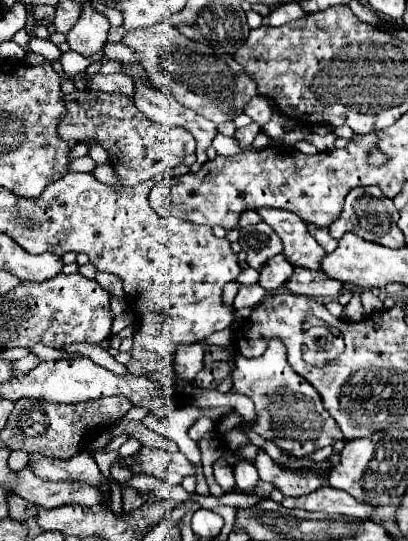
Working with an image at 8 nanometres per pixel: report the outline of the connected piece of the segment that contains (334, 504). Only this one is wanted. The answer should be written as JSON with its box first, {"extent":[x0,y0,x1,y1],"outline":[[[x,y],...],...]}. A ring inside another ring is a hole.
{"extent":[281,488,375,520],"outline":[[[319,488],[301,498],[283,498],[281,504],[285,508],[303,508],[303,510],[313,510],[313,512],[355,516],[359,520],[369,520],[375,512],[375,506],[357,502],[357,500],[353,500],[351,494],[339,492],[335,488]]]}

